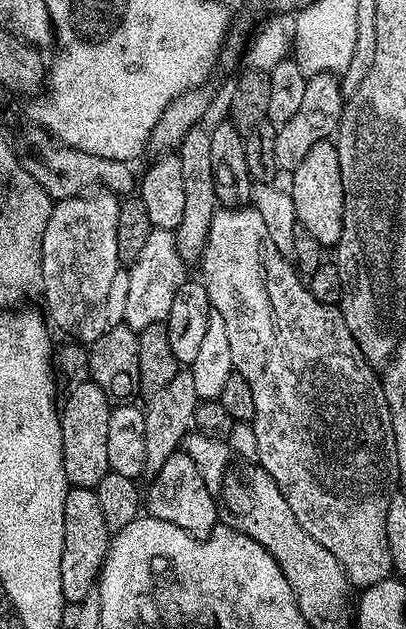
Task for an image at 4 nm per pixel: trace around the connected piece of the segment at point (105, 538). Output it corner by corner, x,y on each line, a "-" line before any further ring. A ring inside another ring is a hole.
69,487
64,507
64,545
62,546
62,594
69,605
79,606
87,596
93,595
100,579
104,556
108,552
110,533
106,518
102,518
102,506
98,506
96,489

